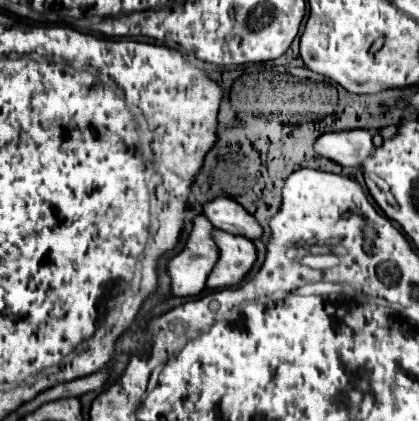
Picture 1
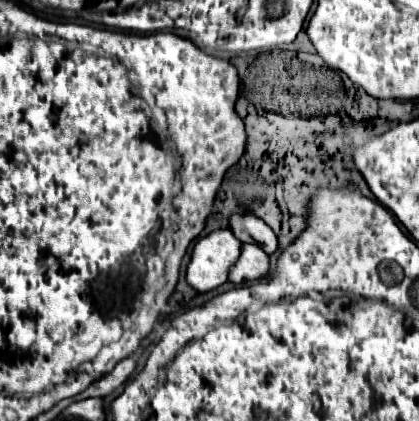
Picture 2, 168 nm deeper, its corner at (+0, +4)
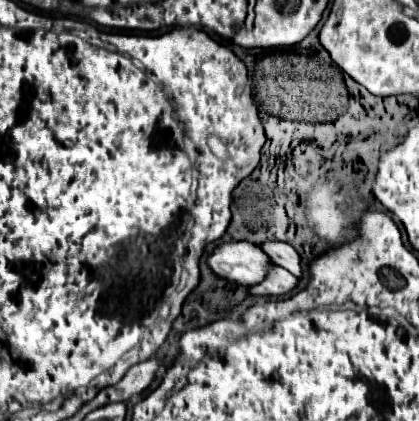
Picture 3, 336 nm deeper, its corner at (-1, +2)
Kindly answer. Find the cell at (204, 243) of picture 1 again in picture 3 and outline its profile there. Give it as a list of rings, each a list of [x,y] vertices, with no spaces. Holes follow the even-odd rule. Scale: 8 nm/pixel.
[[[226,242],[212,252],[208,266],[220,278],[252,286],[268,276],[274,262],[262,248],[252,246],[250,242]]]

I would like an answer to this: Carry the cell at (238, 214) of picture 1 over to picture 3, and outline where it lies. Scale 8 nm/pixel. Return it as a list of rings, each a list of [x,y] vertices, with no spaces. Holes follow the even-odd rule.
[[[266,242],[262,248],[272,258],[272,262],[276,266],[282,266],[290,274],[294,274],[296,278],[302,278],[300,256],[298,256],[298,252],[290,244],[286,244],[286,242]]]

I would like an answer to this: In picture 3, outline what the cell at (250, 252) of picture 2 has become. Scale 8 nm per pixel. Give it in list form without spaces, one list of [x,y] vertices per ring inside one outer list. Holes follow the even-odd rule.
[[[272,266],[268,278],[256,286],[250,288],[250,292],[254,296],[284,296],[290,290],[294,290],[298,286],[298,278],[292,276],[288,270]]]

